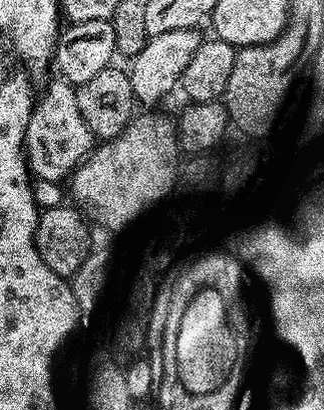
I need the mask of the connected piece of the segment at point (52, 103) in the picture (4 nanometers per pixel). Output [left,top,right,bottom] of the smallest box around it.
[26,78,96,180]

